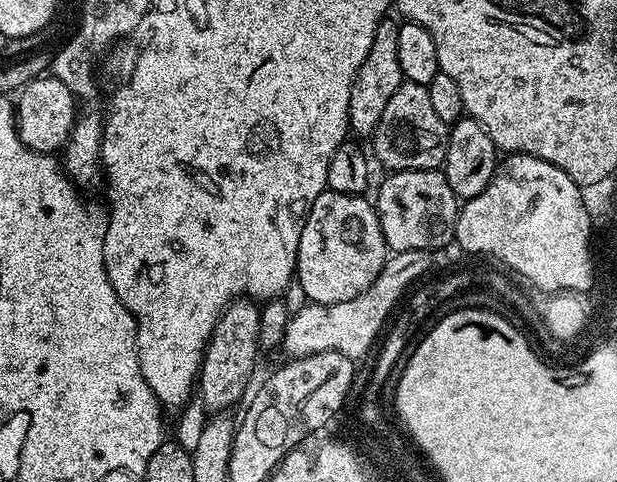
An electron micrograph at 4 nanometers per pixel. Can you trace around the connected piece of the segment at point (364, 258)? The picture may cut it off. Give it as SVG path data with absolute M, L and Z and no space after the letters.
M324 189L303 220L295 271L308 302L332 305L362 295L389 256L379 214L366 196Z

